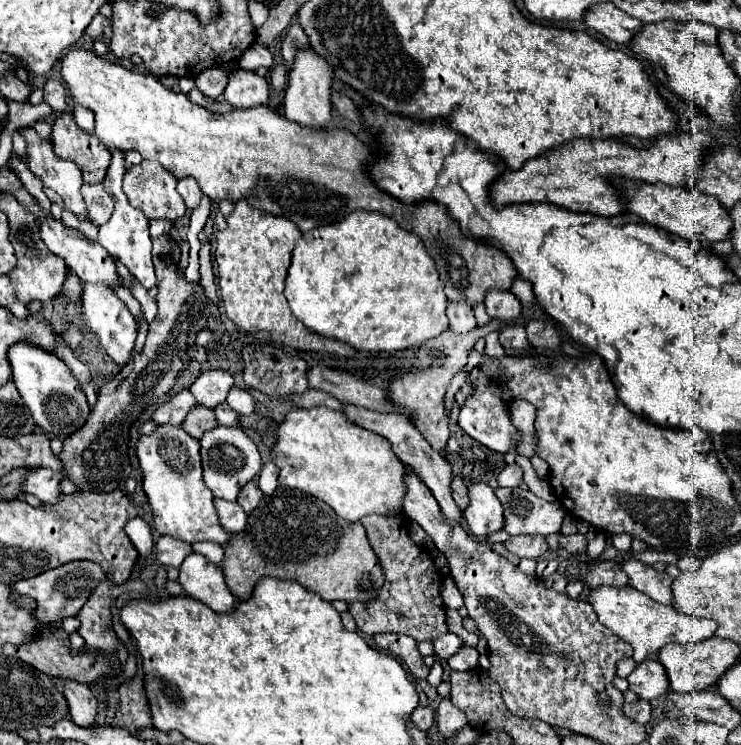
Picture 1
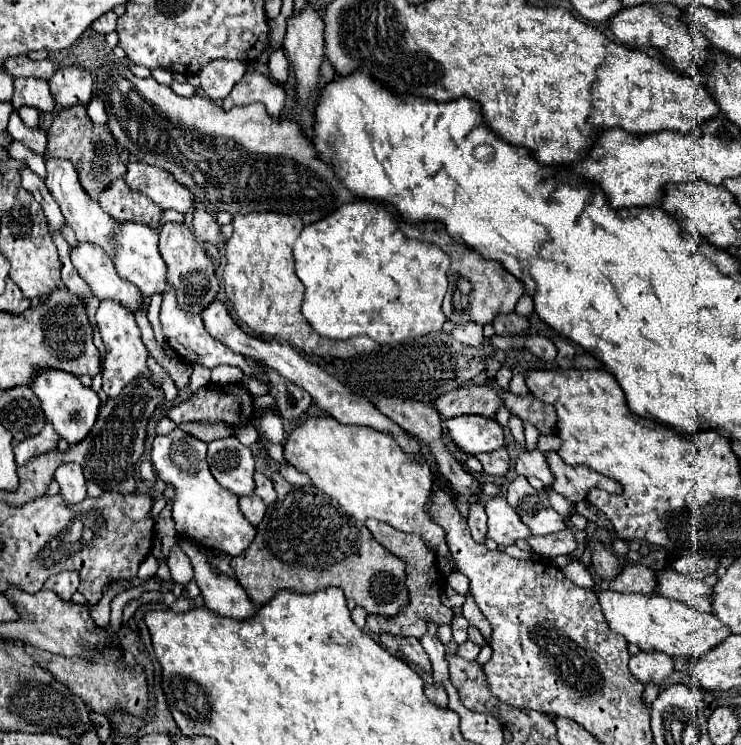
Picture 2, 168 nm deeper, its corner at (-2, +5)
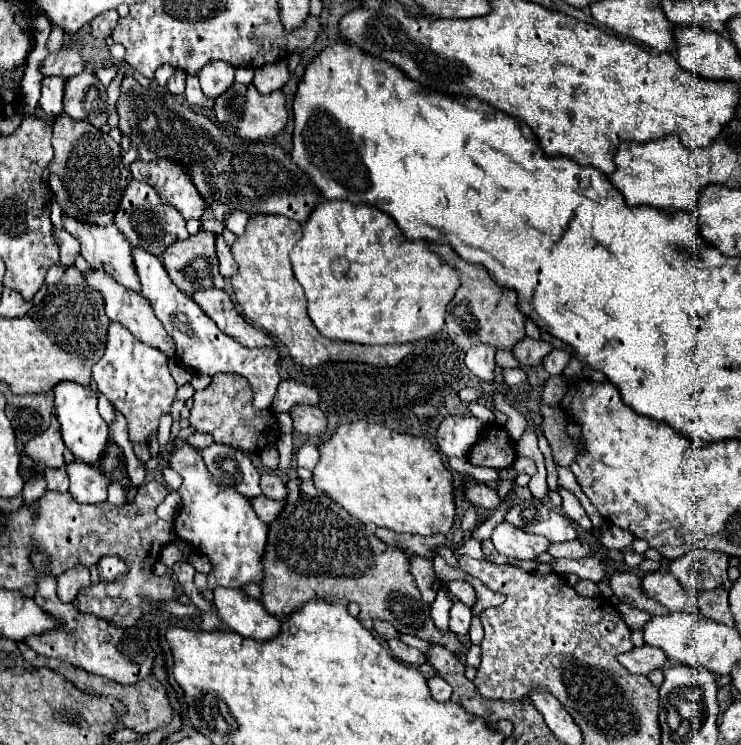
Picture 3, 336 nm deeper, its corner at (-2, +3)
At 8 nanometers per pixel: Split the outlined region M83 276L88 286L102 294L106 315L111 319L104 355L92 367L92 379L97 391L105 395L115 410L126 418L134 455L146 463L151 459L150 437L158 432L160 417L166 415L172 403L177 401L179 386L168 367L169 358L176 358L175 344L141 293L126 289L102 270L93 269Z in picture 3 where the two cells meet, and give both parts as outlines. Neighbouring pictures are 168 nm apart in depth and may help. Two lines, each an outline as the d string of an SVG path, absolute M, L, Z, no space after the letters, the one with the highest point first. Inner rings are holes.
M93 269L88 273L83 273L83 276L86 278L88 286L97 289L102 294L105 301L105 312L111 321L120 322L120 325L126 327L136 339L139 339L145 345L151 345L155 349L162 351L168 358L176 358L175 344L172 337L166 333L162 323L159 323L159 319L153 312L152 305L149 304L148 299L145 299L141 293L126 289L124 285L112 280L102 270Z
M111 321L105 340L104 355L92 367L92 379L97 391L105 395L118 413L126 418L128 439L134 455L142 463L151 459L150 437L158 432L160 417L166 415L177 401L179 386L170 374L169 358L151 345L136 339L120 322Z

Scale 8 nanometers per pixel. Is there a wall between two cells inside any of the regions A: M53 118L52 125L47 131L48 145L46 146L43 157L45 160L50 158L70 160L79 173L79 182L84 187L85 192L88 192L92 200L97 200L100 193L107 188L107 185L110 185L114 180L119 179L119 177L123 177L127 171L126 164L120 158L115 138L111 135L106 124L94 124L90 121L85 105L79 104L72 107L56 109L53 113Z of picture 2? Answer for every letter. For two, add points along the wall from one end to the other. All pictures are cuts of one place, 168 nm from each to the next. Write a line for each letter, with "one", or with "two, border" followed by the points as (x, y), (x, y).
A: one

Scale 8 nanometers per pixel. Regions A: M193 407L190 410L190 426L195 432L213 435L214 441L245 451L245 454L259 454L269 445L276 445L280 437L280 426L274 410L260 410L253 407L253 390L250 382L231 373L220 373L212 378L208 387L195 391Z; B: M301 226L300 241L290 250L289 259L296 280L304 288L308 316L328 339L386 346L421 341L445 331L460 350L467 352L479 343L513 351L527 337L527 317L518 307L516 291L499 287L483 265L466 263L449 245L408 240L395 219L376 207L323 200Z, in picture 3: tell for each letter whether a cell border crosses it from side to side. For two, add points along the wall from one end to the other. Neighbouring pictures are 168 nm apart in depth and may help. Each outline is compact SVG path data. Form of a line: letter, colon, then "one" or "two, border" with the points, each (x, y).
A: one
B: two, border (430, 244), (429, 247), (455, 272), (460, 283), (446, 306), (444, 330)

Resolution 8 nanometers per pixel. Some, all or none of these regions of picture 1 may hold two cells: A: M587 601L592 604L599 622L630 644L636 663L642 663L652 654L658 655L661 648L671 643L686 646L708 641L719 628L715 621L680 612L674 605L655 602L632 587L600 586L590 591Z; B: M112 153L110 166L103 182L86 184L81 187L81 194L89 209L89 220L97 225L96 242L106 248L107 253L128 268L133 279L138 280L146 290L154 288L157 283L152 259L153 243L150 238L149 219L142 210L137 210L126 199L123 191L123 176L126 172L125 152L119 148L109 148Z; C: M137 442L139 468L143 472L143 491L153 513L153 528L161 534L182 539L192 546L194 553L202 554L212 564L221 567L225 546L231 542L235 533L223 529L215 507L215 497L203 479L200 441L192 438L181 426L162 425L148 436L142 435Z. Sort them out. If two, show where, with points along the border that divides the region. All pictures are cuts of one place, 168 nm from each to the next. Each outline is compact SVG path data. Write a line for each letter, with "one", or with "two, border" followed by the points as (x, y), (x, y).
A: one
B: two, border (102, 183), (112, 198), (113, 211), (104, 223), (97, 226)
C: two, border (191, 545), (198, 541), (209, 540), (215, 541), (224, 547)

